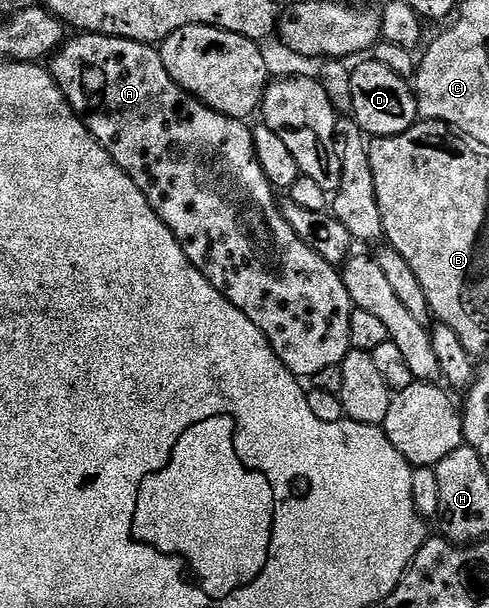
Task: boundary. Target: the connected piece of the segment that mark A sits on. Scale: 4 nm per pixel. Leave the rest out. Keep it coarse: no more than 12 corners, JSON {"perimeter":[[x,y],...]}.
{"perimeter":[[145,41],[49,58],[208,283],[309,379],[351,350],[335,266],[251,126]]}

